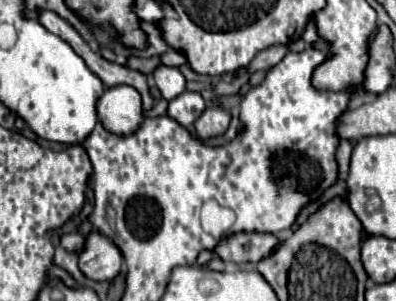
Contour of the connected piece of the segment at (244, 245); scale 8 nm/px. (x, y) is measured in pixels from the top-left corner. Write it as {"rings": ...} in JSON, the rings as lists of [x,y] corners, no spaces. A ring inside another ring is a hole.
{"rings":[[[239,233],[223,237],[213,249],[213,253],[217,253],[227,263],[245,265],[245,263],[257,263],[259,259],[267,257],[277,245],[279,239],[275,235]]]}

